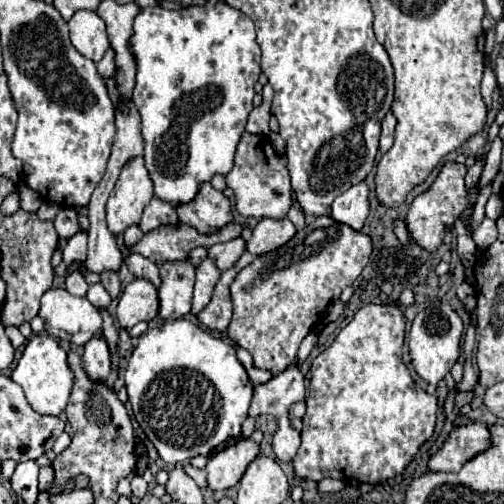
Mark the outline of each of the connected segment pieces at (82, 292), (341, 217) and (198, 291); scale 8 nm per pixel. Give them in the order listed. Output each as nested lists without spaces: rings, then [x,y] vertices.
[[[79,271],[67,275],[67,277],[65,277],[65,283],[67,283],[67,291],[69,291],[71,295],[77,295],[77,297],[85,297],[85,295],[87,295],[89,285],[85,283],[85,279],[83,279],[83,275],[81,275]]]
[[[365,183],[353,185],[341,193],[331,205],[331,217],[337,223],[349,225],[351,229],[361,229],[369,215],[369,189]]]
[[[205,259],[199,267],[197,267],[197,281],[195,281],[195,291],[193,291],[193,309],[191,313],[199,315],[201,309],[205,309],[205,305],[211,301],[213,289],[217,285],[221,277],[221,271],[217,269],[213,259]]]

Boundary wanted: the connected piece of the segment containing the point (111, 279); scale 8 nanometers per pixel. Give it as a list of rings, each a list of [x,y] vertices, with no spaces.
[[[103,271],[101,273],[101,285],[107,289],[107,293],[111,295],[111,299],[119,297],[121,287],[119,287],[119,277],[117,277],[115,271]]]

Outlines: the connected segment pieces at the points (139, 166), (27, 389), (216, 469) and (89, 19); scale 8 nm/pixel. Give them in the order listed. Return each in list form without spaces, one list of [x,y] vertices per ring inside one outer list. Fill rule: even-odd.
[[[133,157],[121,171],[107,201],[107,227],[117,235],[137,225],[143,209],[153,197],[153,183],[143,165],[143,157]]]
[[[35,335],[29,339],[25,351],[23,351],[23,357],[19,359],[11,379],[21,385],[29,405],[41,413],[41,415],[53,415],[57,417],[67,401],[69,401],[69,391],[71,391],[71,385],[73,385],[73,373],[67,365],[67,353],[59,347],[59,341],[49,337],[49,335]]]
[[[239,439],[235,445],[221,449],[215,453],[205,471],[207,471],[207,481],[213,491],[225,491],[229,487],[235,487],[249,463],[259,455],[259,445],[251,439]]]
[[[77,11],[69,21],[71,43],[87,59],[99,63],[109,49],[103,19],[93,11]]]

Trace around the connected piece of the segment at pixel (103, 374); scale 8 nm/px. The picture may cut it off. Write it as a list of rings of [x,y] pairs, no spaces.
[[[91,339],[89,343],[85,343],[83,369],[91,381],[107,381],[107,375],[111,373],[111,359],[105,339]]]

